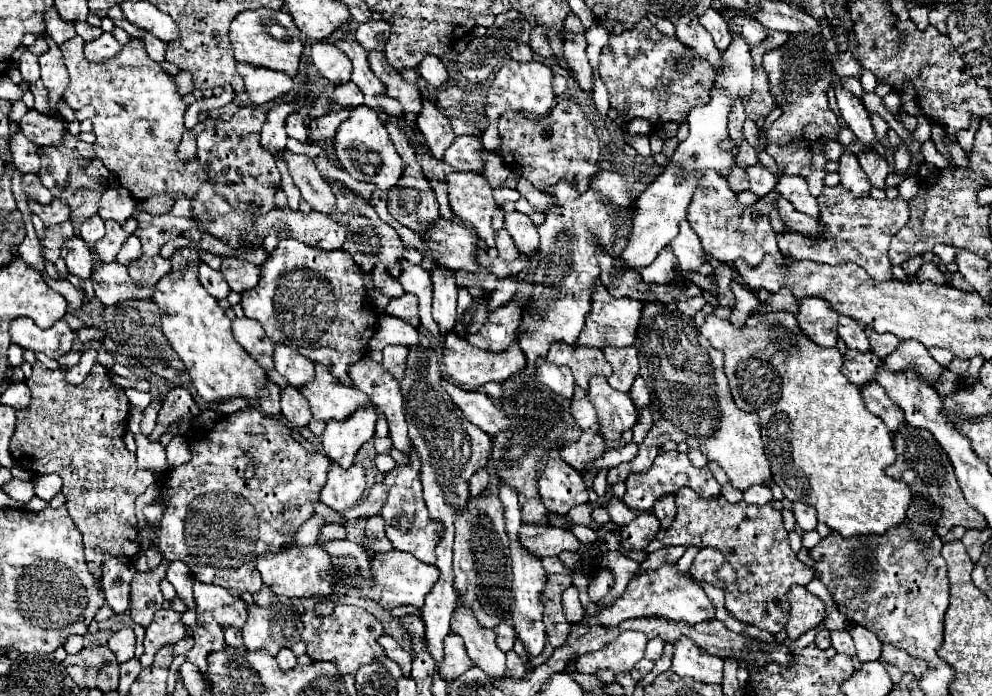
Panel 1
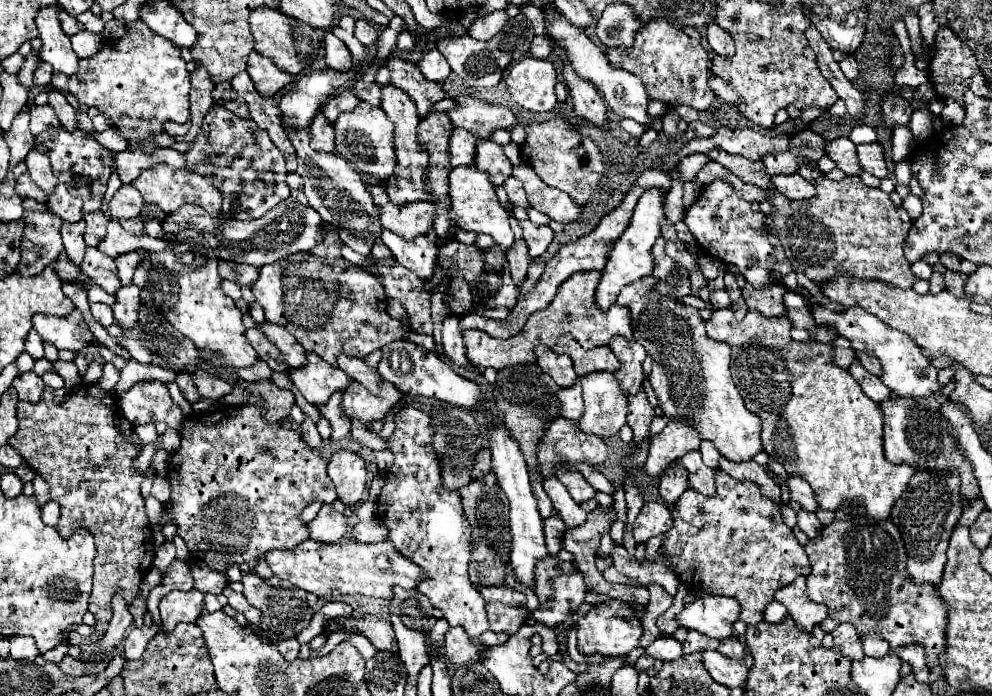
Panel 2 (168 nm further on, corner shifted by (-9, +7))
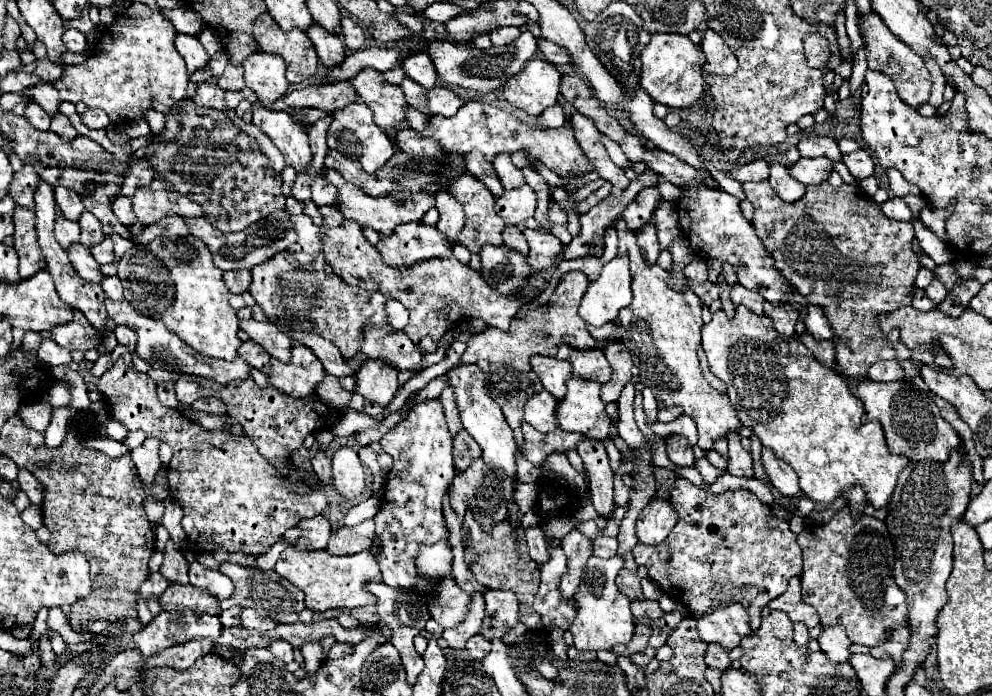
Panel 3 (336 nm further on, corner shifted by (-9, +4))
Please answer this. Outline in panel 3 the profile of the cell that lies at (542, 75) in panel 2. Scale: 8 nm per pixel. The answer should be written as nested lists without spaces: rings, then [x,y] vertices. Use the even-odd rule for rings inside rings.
[[[531,59],[525,69],[503,85],[503,99],[529,115],[541,115],[559,99],[559,71],[543,59]]]

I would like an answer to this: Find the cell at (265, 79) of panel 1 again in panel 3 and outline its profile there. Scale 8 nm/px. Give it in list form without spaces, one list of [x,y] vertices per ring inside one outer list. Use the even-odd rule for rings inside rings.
[[[255,51],[243,61],[245,85],[257,95],[257,99],[271,107],[289,89],[285,79],[285,61],[279,55],[267,55],[265,51]]]

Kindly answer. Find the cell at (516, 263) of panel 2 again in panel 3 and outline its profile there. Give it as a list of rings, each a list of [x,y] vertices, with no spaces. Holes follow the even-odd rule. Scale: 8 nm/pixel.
[[[507,225],[507,227],[505,227],[505,231],[503,231],[503,241],[505,241],[507,247],[519,251],[521,255],[527,255],[527,251],[529,251],[523,233],[521,233],[517,227],[513,227],[513,225]]]

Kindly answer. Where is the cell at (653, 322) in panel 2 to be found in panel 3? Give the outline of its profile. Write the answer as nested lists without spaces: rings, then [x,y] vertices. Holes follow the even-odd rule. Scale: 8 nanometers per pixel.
[[[623,219],[615,223],[619,235],[617,255],[629,257],[631,269],[631,291],[633,303],[619,311],[623,345],[633,347],[633,363],[639,367],[639,379],[645,387],[655,393],[661,405],[679,405],[685,409],[699,429],[699,447],[709,451],[719,437],[727,431],[739,431],[741,423],[727,393],[717,393],[703,377],[697,359],[697,347],[701,345],[701,301],[699,297],[685,289],[685,281],[673,277],[673,273],[663,271],[659,265],[647,263],[643,251],[635,241],[635,233],[625,227]]]

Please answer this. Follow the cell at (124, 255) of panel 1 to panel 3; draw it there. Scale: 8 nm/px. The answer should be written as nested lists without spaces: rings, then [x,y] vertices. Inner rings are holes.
[[[107,277],[107,279],[103,279],[101,287],[103,287],[103,291],[105,291],[105,295],[107,295],[109,299],[113,299],[113,301],[123,299],[123,285],[121,285],[121,279],[117,279],[117,277]]]

